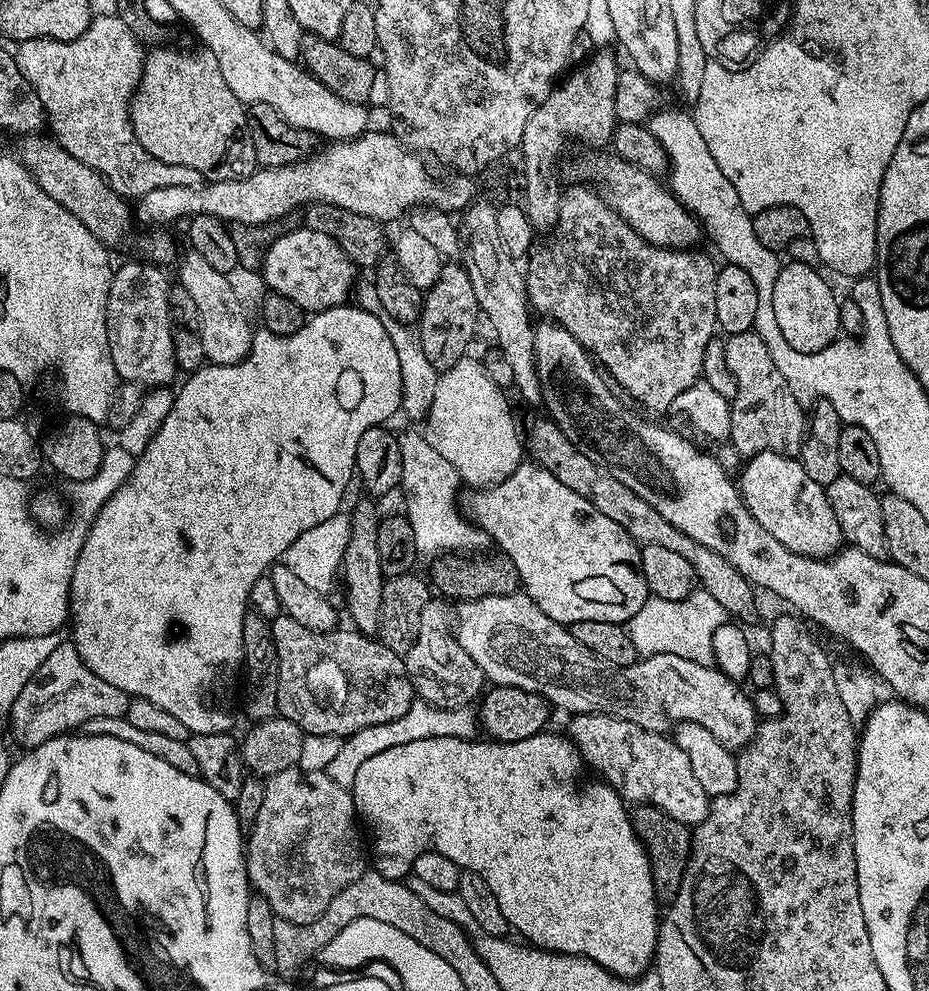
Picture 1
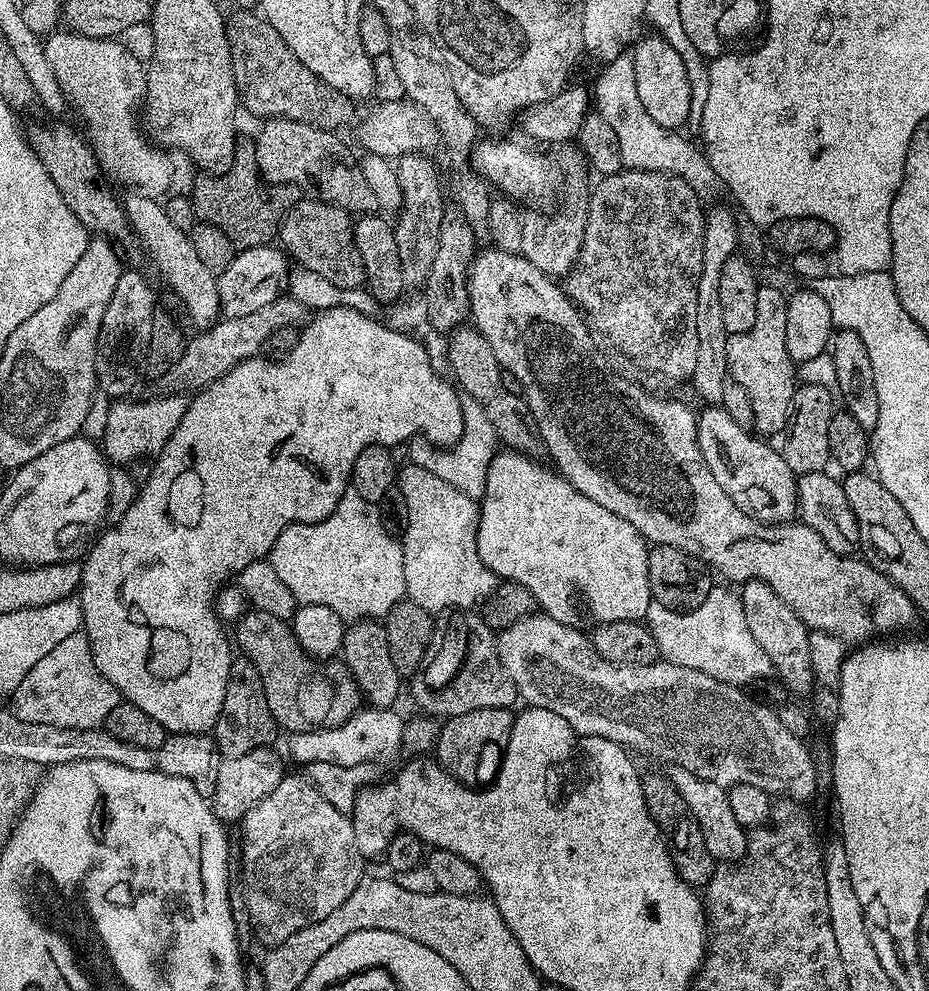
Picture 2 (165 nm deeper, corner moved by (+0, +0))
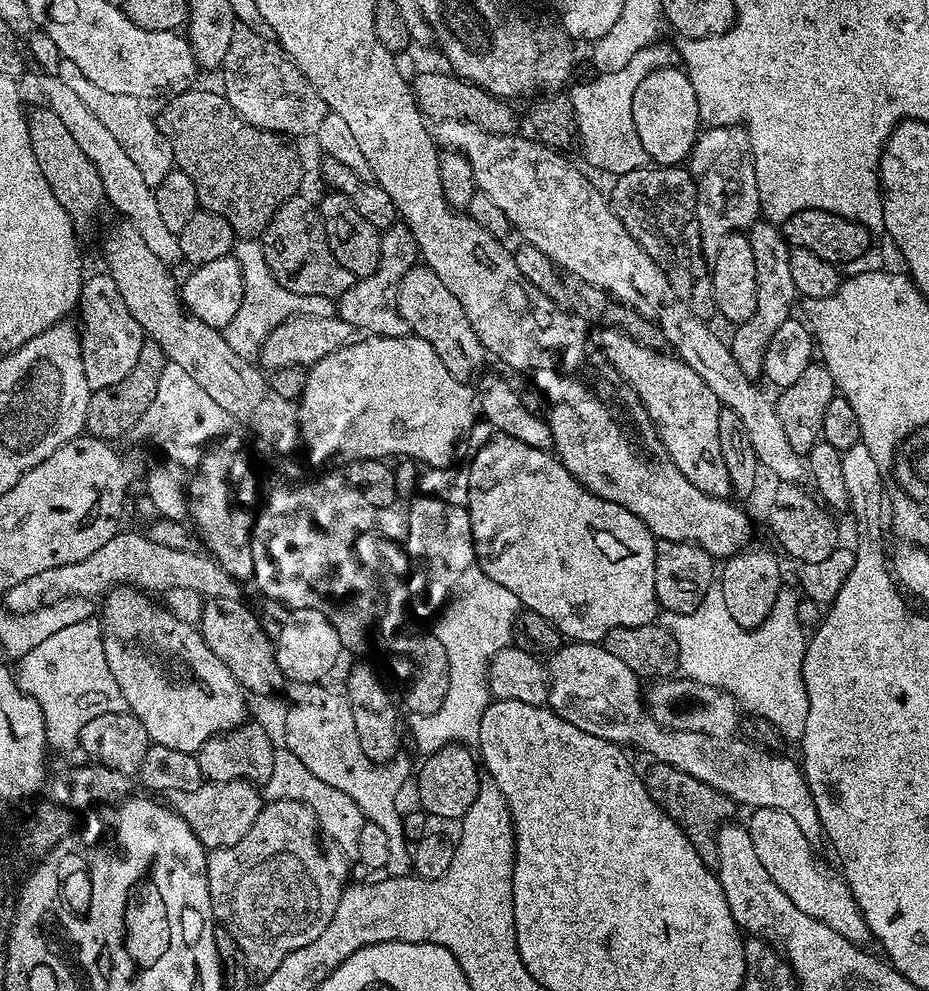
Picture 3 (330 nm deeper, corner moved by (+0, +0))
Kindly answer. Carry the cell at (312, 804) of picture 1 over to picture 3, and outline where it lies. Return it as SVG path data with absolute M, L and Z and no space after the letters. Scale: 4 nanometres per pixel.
M293 800L267 801L242 842L208 852L215 923L232 935L253 973L278 970L286 954L310 946L330 926L349 880L348 853L322 835L310 806Z

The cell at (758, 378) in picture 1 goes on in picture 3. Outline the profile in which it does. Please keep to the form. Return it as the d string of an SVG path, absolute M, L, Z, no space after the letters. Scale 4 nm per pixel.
M757 222L747 229L746 235L754 250L754 270L758 274L758 310L746 322L735 329L730 339L730 347L734 354L734 362L742 366L742 374L756 378L763 373L764 355L770 346L770 338L778 334L778 326L793 315L792 307L798 304L798 293L794 286L794 277L790 275L790 254L783 231L775 224Z

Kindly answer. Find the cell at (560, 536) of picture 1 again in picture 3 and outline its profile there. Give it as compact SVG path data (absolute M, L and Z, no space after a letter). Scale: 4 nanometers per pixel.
M493 435L491 440L486 441L481 448L475 449L471 455L472 461L467 461L466 464L468 470L468 503L466 507L470 514L476 561L480 563L486 575L494 578L494 582L506 586L506 590L512 591L527 611L542 614L542 618L546 618L546 622L550 622L560 631L561 637L572 642L595 644L603 641L604 635L610 630L622 626L651 624L657 619L658 605L654 590L654 554L656 553L657 539L639 518L630 514L630 510L626 510L622 505L610 502L606 498L598 498L589 488L581 486L570 474L570 470L566 470L566 466L562 466L551 451L526 446L526 442L513 436Z

